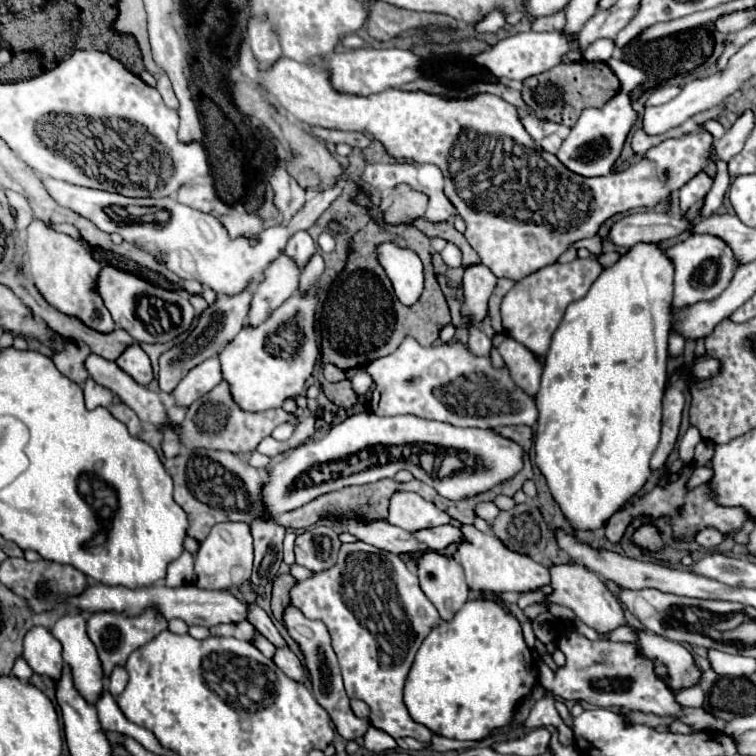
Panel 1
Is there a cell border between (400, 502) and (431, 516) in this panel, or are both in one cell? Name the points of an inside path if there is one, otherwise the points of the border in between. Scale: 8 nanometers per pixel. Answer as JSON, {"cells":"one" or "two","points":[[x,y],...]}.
{"cells":"one","points":[[415,515]]}

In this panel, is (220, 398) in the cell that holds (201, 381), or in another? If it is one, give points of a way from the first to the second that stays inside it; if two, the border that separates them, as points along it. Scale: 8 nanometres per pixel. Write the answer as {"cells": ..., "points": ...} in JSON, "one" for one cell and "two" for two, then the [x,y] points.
{"cells":"two","points":[[186,408],[189,408],[203,395],[210,393],[222,380]]}

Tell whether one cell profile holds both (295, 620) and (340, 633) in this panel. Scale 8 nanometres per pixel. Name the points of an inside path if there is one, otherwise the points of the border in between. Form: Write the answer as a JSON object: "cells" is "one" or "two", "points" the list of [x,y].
{"cells":"two","points":[[291,604],[297,607],[307,619],[322,621],[327,626],[332,646],[341,668],[344,688],[350,700]]}

